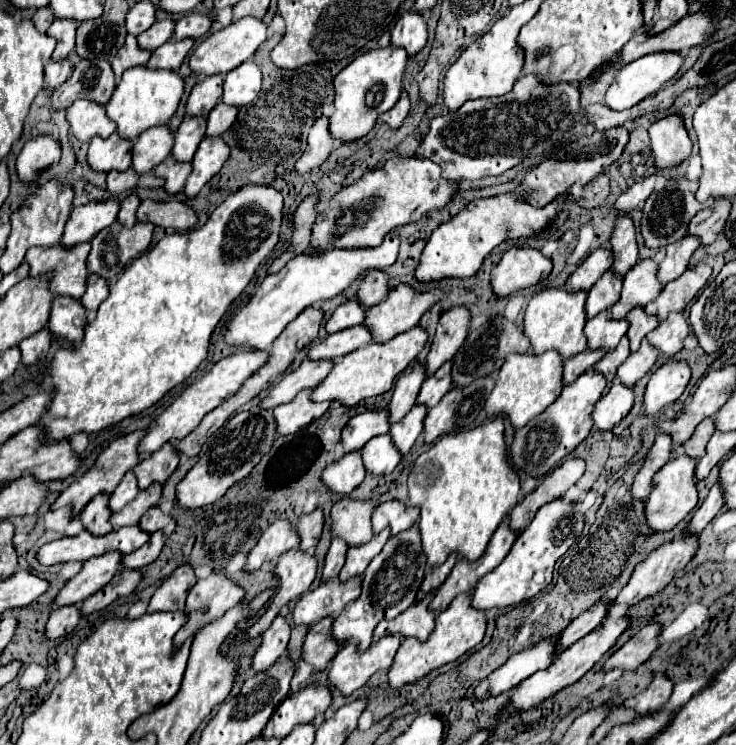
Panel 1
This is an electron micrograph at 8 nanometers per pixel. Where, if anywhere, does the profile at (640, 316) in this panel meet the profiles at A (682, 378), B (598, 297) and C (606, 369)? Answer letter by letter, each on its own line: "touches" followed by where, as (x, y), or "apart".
A: apart
B: apart
C: touches (628, 342)

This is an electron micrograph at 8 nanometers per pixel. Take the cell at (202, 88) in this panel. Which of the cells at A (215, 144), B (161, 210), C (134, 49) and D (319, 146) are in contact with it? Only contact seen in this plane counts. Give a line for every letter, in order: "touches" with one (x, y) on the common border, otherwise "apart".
A: apart
B: apart
C: apart
D: apart

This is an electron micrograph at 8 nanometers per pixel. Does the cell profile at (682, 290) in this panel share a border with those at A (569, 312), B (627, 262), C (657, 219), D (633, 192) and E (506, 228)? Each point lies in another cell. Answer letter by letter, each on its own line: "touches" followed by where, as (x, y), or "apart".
A: apart
B: apart
C: apart
D: apart
E: apart

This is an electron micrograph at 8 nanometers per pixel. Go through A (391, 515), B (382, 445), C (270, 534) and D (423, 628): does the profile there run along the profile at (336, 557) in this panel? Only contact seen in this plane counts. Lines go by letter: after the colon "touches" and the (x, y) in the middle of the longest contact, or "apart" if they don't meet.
A: apart
B: apart
C: apart
D: apart

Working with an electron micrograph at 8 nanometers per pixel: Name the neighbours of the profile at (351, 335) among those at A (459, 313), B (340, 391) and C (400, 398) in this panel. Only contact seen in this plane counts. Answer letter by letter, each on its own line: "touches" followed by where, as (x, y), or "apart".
A: apart
B: touches (353, 351)
C: apart

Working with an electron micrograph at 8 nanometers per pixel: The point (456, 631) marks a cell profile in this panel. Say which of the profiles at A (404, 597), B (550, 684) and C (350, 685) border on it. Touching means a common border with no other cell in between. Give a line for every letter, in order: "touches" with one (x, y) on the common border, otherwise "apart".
A: apart
B: apart
C: touches (395, 653)

